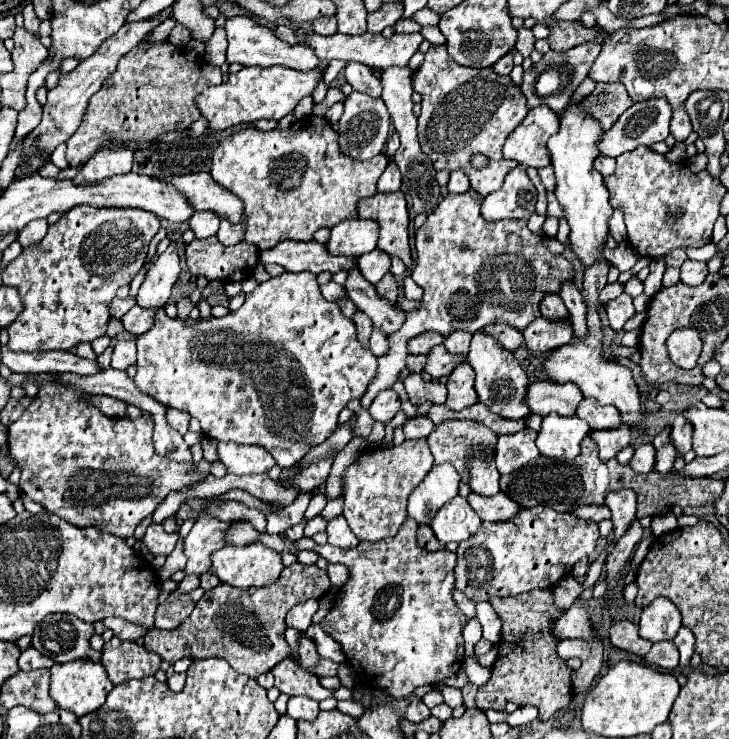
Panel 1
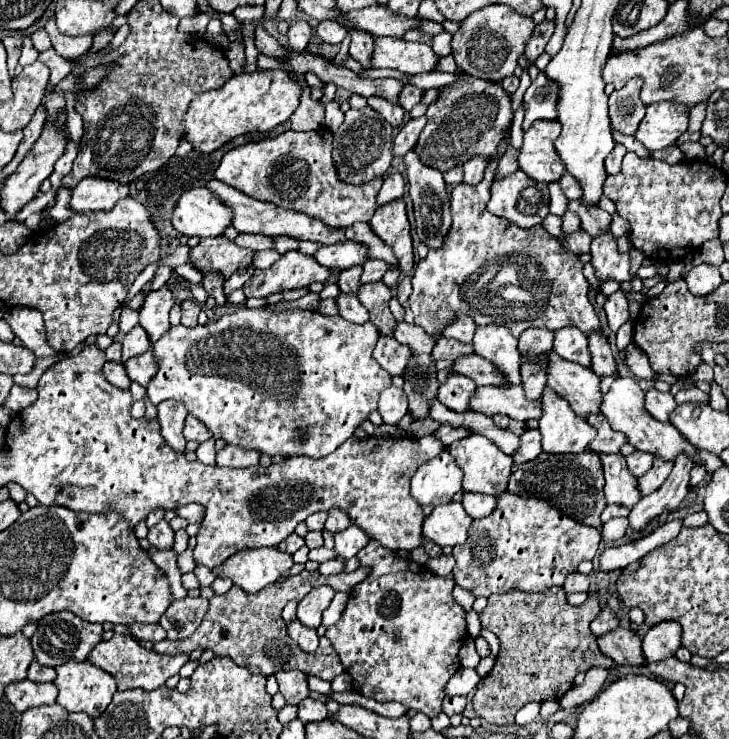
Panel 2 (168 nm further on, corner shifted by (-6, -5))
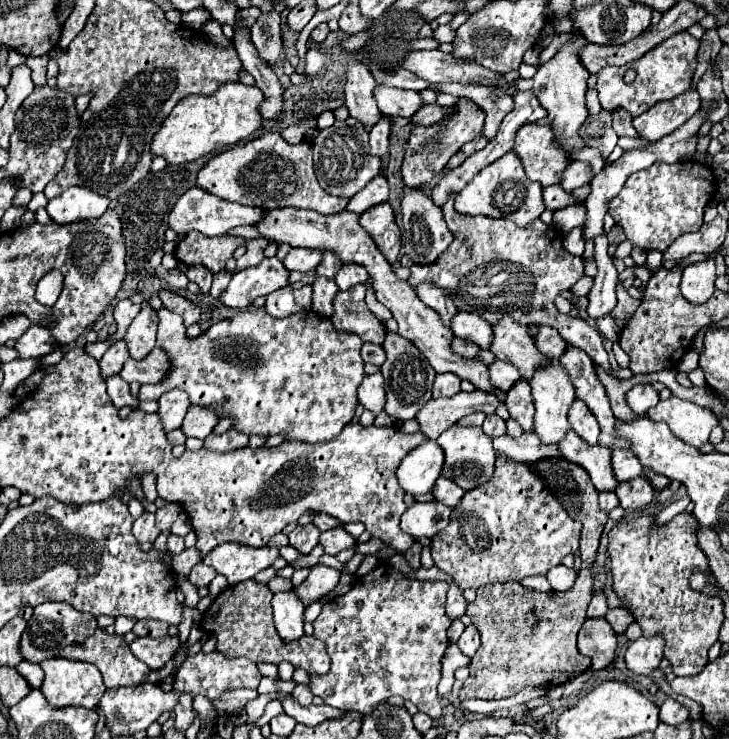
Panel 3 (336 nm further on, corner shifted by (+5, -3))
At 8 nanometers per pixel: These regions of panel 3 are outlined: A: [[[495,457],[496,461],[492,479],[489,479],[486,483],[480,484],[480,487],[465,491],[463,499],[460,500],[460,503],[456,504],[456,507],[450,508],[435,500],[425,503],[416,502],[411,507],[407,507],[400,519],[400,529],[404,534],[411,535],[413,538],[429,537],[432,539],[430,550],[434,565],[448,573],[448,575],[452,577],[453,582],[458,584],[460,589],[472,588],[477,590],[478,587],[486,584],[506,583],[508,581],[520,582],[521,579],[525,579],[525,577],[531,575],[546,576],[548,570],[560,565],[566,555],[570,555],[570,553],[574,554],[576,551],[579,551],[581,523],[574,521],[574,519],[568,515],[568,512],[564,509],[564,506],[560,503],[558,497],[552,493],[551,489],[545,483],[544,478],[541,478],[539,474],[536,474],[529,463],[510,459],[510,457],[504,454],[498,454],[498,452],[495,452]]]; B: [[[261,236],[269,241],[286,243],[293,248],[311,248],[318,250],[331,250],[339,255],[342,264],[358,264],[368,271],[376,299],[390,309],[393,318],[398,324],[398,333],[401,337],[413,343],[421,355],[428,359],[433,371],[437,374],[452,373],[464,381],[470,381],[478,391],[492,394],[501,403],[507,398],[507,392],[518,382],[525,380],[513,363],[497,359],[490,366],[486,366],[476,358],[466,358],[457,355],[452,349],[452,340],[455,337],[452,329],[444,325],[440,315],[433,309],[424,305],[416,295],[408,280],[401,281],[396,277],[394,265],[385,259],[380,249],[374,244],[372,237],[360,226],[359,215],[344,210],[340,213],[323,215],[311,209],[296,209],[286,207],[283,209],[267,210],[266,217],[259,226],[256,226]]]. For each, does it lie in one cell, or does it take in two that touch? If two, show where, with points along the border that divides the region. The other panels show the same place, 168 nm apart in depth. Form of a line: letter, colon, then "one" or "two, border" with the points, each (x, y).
A: two, border (452, 508), (445, 527), (431, 538)
B: two, border (489, 366), (490, 381), (496, 387), (506, 392)

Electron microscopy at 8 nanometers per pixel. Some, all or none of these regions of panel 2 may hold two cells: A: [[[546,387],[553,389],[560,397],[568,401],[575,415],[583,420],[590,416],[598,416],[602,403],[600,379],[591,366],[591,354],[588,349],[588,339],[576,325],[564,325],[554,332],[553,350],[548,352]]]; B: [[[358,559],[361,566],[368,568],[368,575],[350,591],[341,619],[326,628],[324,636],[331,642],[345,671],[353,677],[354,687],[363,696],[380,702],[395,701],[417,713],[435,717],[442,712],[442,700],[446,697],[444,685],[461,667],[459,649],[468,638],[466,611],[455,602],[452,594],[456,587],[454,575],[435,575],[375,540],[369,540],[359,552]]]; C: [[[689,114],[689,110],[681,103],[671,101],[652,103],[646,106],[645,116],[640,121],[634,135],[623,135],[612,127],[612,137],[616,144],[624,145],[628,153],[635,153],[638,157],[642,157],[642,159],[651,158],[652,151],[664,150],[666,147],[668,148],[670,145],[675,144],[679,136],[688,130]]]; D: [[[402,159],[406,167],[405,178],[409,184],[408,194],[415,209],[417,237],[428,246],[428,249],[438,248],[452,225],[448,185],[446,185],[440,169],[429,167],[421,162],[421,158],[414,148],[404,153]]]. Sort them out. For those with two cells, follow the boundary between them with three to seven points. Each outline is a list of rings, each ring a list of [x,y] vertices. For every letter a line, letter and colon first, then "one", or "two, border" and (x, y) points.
A: two, border (552, 351), (554, 350), (567, 360), (577, 362), (589, 368)
B: one
C: two, border (634, 135), (641, 143), (650, 152)
D: one

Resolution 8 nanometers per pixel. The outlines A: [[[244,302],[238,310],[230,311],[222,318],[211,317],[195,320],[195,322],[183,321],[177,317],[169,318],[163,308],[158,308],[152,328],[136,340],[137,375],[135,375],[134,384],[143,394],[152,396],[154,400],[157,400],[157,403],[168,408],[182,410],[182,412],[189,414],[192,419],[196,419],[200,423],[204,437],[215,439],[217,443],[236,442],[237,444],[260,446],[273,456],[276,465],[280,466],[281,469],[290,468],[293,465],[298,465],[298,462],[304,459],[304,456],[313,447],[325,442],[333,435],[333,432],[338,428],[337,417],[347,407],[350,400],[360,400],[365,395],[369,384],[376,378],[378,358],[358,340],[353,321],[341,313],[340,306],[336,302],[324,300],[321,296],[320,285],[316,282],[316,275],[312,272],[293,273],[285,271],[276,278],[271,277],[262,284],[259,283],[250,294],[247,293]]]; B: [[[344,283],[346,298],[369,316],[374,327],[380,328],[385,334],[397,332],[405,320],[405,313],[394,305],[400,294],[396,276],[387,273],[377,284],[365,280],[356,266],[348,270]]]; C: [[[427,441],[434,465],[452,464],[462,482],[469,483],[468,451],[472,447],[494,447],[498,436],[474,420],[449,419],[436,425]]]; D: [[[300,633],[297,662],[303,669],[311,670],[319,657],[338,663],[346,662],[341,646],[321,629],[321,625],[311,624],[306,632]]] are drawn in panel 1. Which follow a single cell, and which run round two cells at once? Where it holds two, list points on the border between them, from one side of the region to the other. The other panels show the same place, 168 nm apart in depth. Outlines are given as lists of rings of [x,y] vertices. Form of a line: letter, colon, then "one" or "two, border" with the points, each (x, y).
A: one
B: two, border (374, 285), (374, 290), (382, 298), (393, 304)
C: one
D: two, border (306, 632), (316, 647), (318, 657)

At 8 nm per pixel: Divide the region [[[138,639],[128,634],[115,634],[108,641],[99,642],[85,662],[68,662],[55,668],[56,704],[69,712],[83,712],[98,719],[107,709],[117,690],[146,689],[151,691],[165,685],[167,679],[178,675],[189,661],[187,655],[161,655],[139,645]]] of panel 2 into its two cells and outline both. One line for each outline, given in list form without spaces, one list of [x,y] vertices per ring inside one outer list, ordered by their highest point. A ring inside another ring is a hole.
[[[115,634],[108,641],[99,642],[91,650],[88,657],[89,663],[96,665],[99,669],[107,671],[115,678],[119,691],[129,689],[146,689],[151,691],[165,685],[167,679],[178,675],[179,669],[189,661],[187,655],[161,655],[153,650],[146,649],[139,645],[138,639],[128,634]]]
[[[89,660],[63,663],[63,665],[58,665],[55,671],[56,679],[52,683],[58,689],[56,704],[69,712],[87,713],[87,716],[92,719],[98,719],[102,715],[118,690],[115,678],[107,671],[89,663]]]

